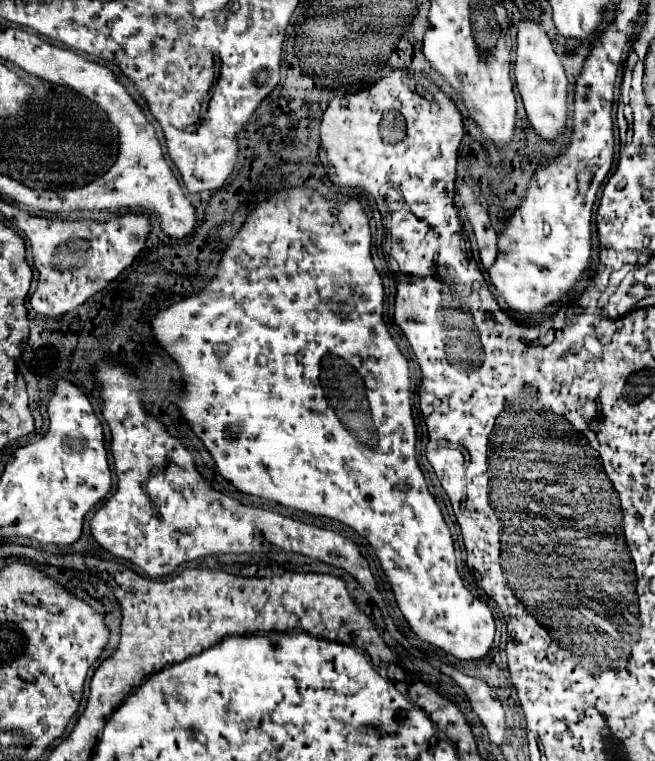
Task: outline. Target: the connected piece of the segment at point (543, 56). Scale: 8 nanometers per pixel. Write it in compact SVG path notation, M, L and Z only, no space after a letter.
M532 20L518 22L518 36L516 36L516 62L514 62L514 76L516 86L522 96L528 120L534 132L542 138L556 138L564 132L566 124L566 110L568 110L568 78L564 68L552 48L548 34Z

